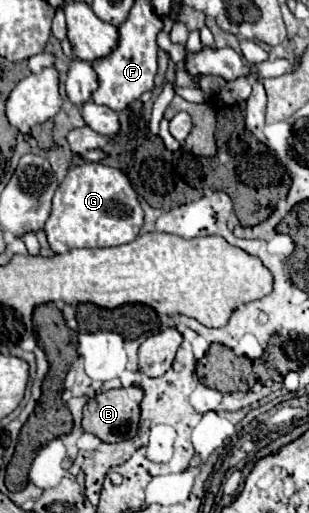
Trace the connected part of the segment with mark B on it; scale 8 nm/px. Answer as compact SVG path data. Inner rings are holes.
M138 385L110 389L110 391L94 395L92 399L88 399L88 403L84 407L82 429L86 433L100 437L106 443L118 443L124 439L132 439L136 435L138 423L140 423L140 401L142 401L142 397L144 397L144 391Z

